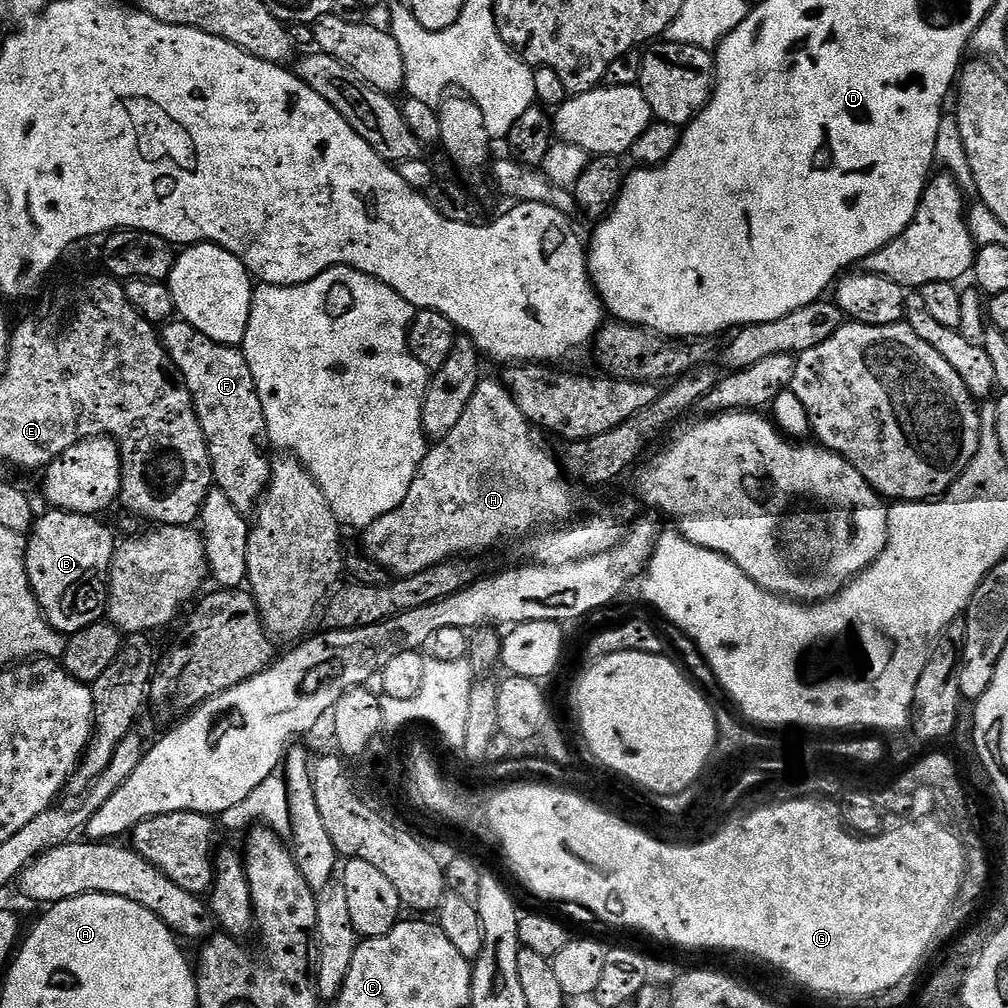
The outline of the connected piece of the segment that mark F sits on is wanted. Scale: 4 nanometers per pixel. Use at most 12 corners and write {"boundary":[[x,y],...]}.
{"boundary":[[179,318],[162,343],[190,390],[215,487],[255,513],[273,461],[243,351]]}

